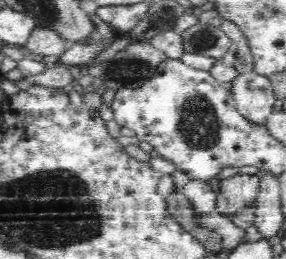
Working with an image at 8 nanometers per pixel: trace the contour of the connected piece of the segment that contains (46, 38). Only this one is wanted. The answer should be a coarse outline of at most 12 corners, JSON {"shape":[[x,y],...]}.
{"shape":[[36,26],[24,45],[42,59],[59,59],[74,45],[58,30]]}

